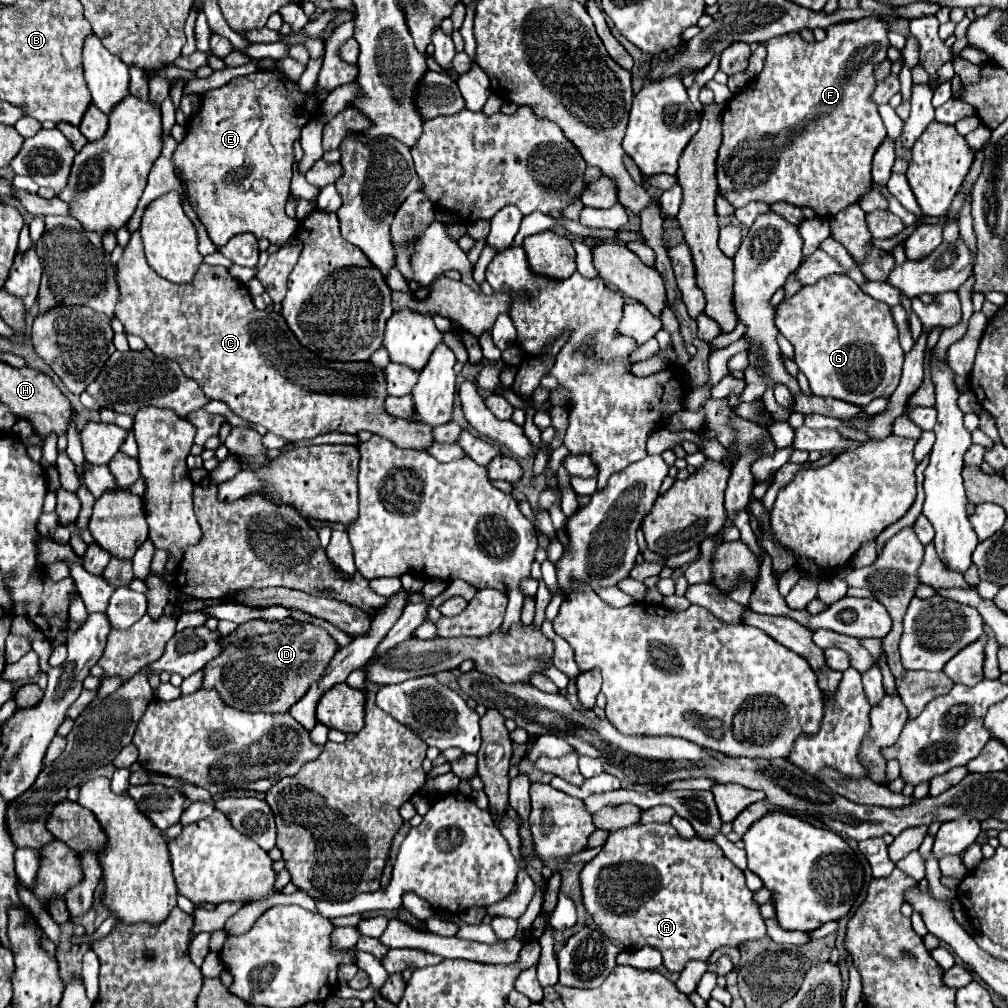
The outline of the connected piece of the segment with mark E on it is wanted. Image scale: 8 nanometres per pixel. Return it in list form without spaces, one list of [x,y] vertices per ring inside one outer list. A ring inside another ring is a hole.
[[[353,20],[333,30],[326,41],[325,60],[313,92],[301,92],[279,70],[257,70],[201,94],[201,108],[187,122],[187,136],[177,146],[173,162],[183,170],[189,202],[217,248],[225,246],[229,236],[241,232],[269,238],[281,246],[295,234],[297,224],[285,214],[295,164],[293,144],[299,140],[301,128],[315,118],[321,104],[319,92],[331,92],[355,80],[355,68],[339,58],[339,48],[353,37],[353,32]]]

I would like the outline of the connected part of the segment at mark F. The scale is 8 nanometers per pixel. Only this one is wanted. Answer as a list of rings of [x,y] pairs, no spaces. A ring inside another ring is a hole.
[[[865,18],[857,22],[845,22],[845,24],[833,24],[833,28],[827,28],[827,36],[823,42],[805,42],[799,34],[785,34],[777,36],[773,40],[767,40],[767,60],[765,68],[739,92],[733,96],[723,112],[723,144],[717,154],[717,184],[719,192],[727,198],[727,202],[733,208],[741,208],[749,202],[765,202],[765,204],[775,204],[775,202],[787,202],[793,206],[801,208],[811,208],[817,216],[821,218],[831,218],[839,210],[855,204],[863,194],[871,190],[871,160],[879,144],[885,140],[885,124],[877,112],[877,104],[871,100],[871,92],[875,88],[875,78],[873,78],[873,68],[875,64],[883,62],[887,58],[887,24],[879,18]],[[779,138],[791,138],[785,146],[779,148]]]

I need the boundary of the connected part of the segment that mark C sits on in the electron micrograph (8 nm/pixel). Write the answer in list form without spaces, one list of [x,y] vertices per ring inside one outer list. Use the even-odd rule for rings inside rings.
[[[135,232],[117,262],[117,286],[119,300],[115,316],[123,322],[127,334],[135,334],[157,354],[175,360],[185,376],[199,382],[209,400],[221,400],[237,416],[265,426],[269,432],[283,440],[315,438],[317,434],[339,430],[357,434],[369,430],[409,450],[427,450],[433,444],[433,428],[425,424],[413,424],[409,420],[393,418],[383,410],[385,374],[369,362],[329,362],[313,354],[299,344],[295,334],[287,328],[285,320],[277,312],[261,312],[253,306],[245,284],[235,280],[225,266],[201,264],[197,276],[189,284],[173,284],[163,280],[145,260],[139,232]]]

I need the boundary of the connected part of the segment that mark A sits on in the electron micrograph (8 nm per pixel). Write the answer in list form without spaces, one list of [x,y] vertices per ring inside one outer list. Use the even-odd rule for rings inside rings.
[[[635,824],[611,832],[603,850],[585,864],[581,890],[587,912],[607,938],[629,948],[657,948],[663,954],[665,968],[671,972],[681,972],[689,960],[707,960],[721,946],[739,946],[747,940],[761,940],[767,934],[759,904],[753,902],[753,892],[745,886],[743,870],[729,862],[715,842],[685,840],[671,824]]]

